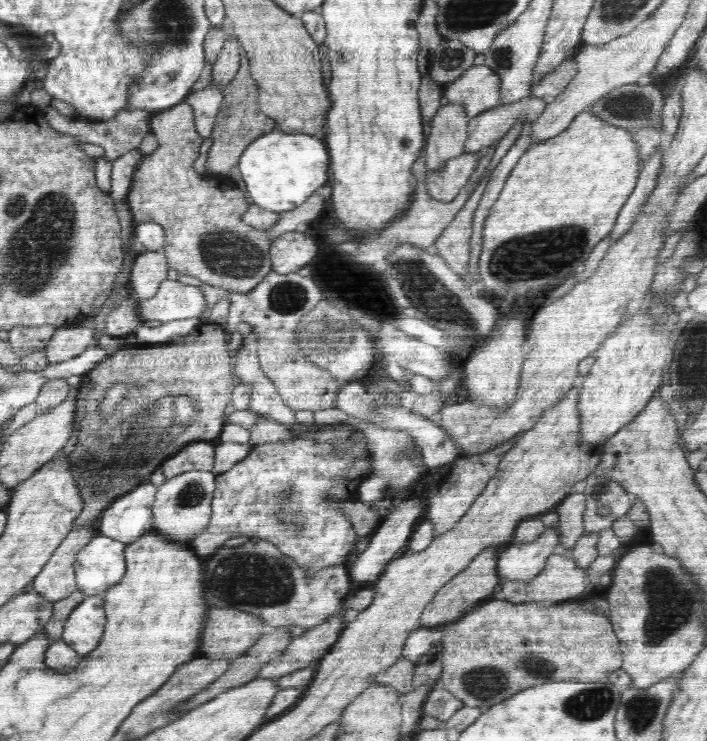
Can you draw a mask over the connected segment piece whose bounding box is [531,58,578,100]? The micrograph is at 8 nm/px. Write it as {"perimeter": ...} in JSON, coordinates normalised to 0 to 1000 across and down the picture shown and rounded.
{"perimeter":[[[803,78],[784,94],[778,97],[751,119],[754,131],[779,134],[789,130],[803,113],[812,101],[818,97],[818,88],[810,78]]]}

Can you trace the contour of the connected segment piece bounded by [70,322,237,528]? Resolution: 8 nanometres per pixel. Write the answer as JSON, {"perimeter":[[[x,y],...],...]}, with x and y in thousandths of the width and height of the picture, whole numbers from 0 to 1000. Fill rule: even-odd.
{"perimeter":[[[290,435],[281,437],[257,462],[178,467],[161,474],[122,503],[120,510],[132,516],[132,525],[120,534],[120,563],[115,570],[107,607],[100,610],[99,618],[105,645],[116,661],[119,686],[110,702],[105,703],[103,713],[126,710],[163,673],[184,664],[195,653],[209,650],[201,645],[209,645],[229,621],[249,613],[263,599],[274,594],[297,595],[310,588],[320,572],[320,549],[325,547],[328,526],[335,517],[328,490],[321,451],[313,439]],[[164,518],[182,518],[184,529],[164,548],[161,559],[146,564],[140,556],[140,543],[147,530]]]}

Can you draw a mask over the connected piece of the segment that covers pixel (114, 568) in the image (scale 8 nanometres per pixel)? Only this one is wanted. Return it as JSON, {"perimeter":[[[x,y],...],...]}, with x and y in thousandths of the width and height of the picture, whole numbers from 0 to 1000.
{"perimeter":[[[144,721],[117,737],[103,764],[110,798],[130,806],[167,788],[178,772],[177,737]]]}

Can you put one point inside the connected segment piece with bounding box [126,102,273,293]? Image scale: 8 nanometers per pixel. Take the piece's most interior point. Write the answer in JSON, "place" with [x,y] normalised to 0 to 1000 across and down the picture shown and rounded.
{"place":[290,321]}

